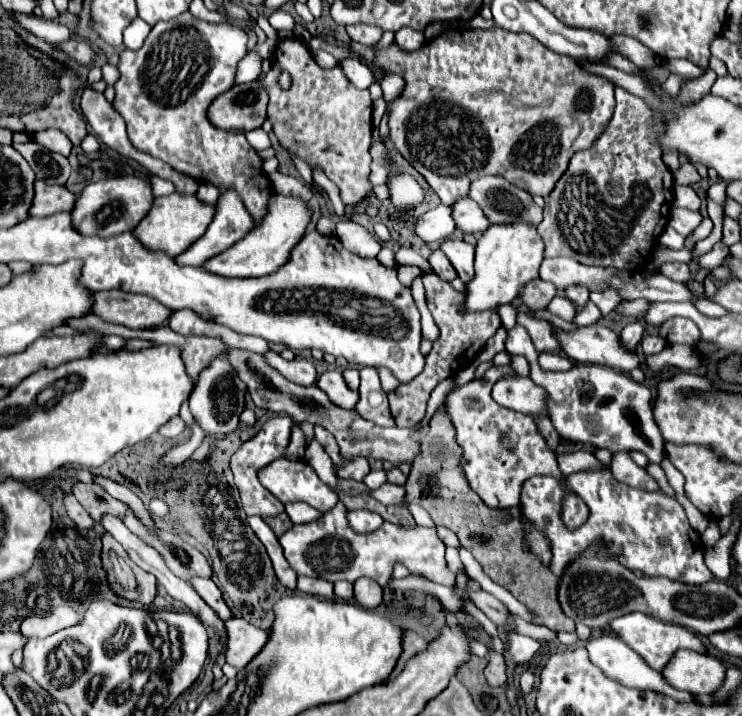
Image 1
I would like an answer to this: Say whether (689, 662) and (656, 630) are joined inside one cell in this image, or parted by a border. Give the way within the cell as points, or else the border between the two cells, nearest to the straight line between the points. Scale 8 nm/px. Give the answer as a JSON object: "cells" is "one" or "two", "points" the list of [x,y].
{"cells":"two","points":[[662,672],[671,664],[675,654],[681,650],[692,650],[701,654],[709,654],[711,652]]}

